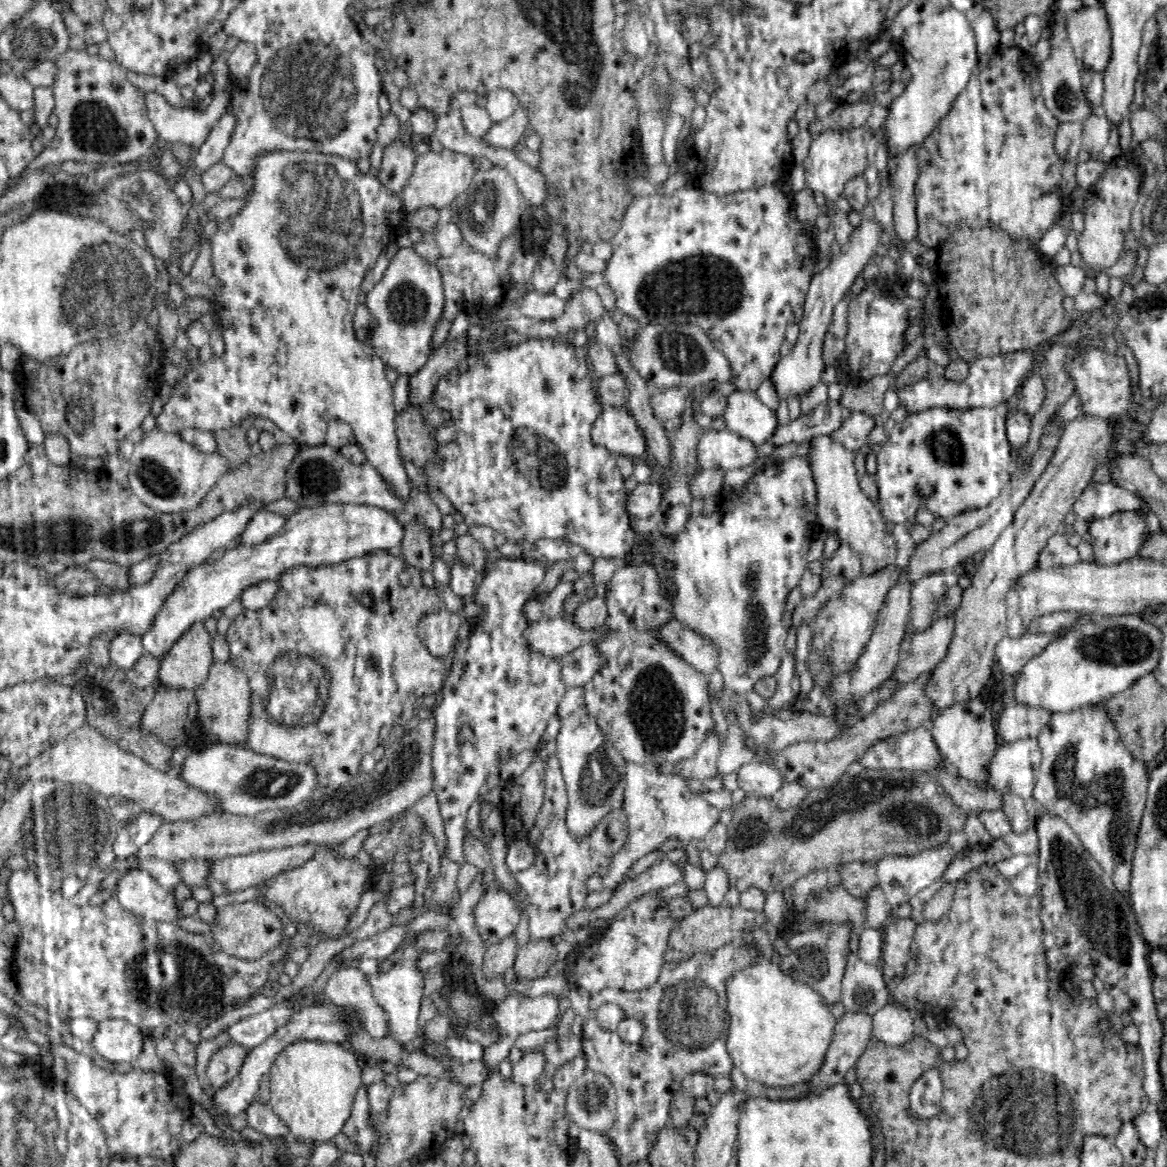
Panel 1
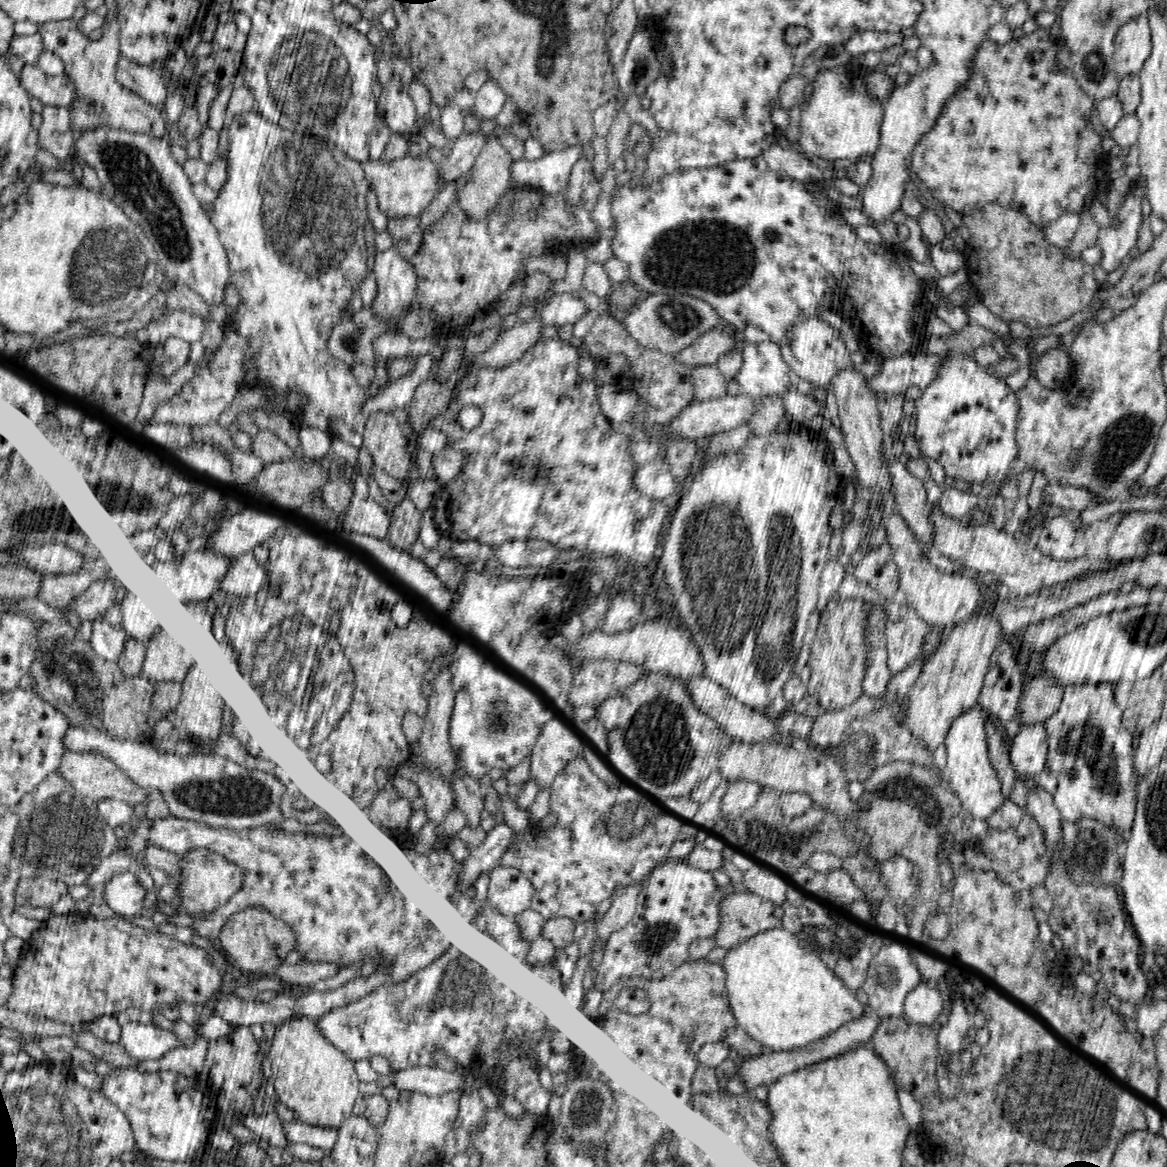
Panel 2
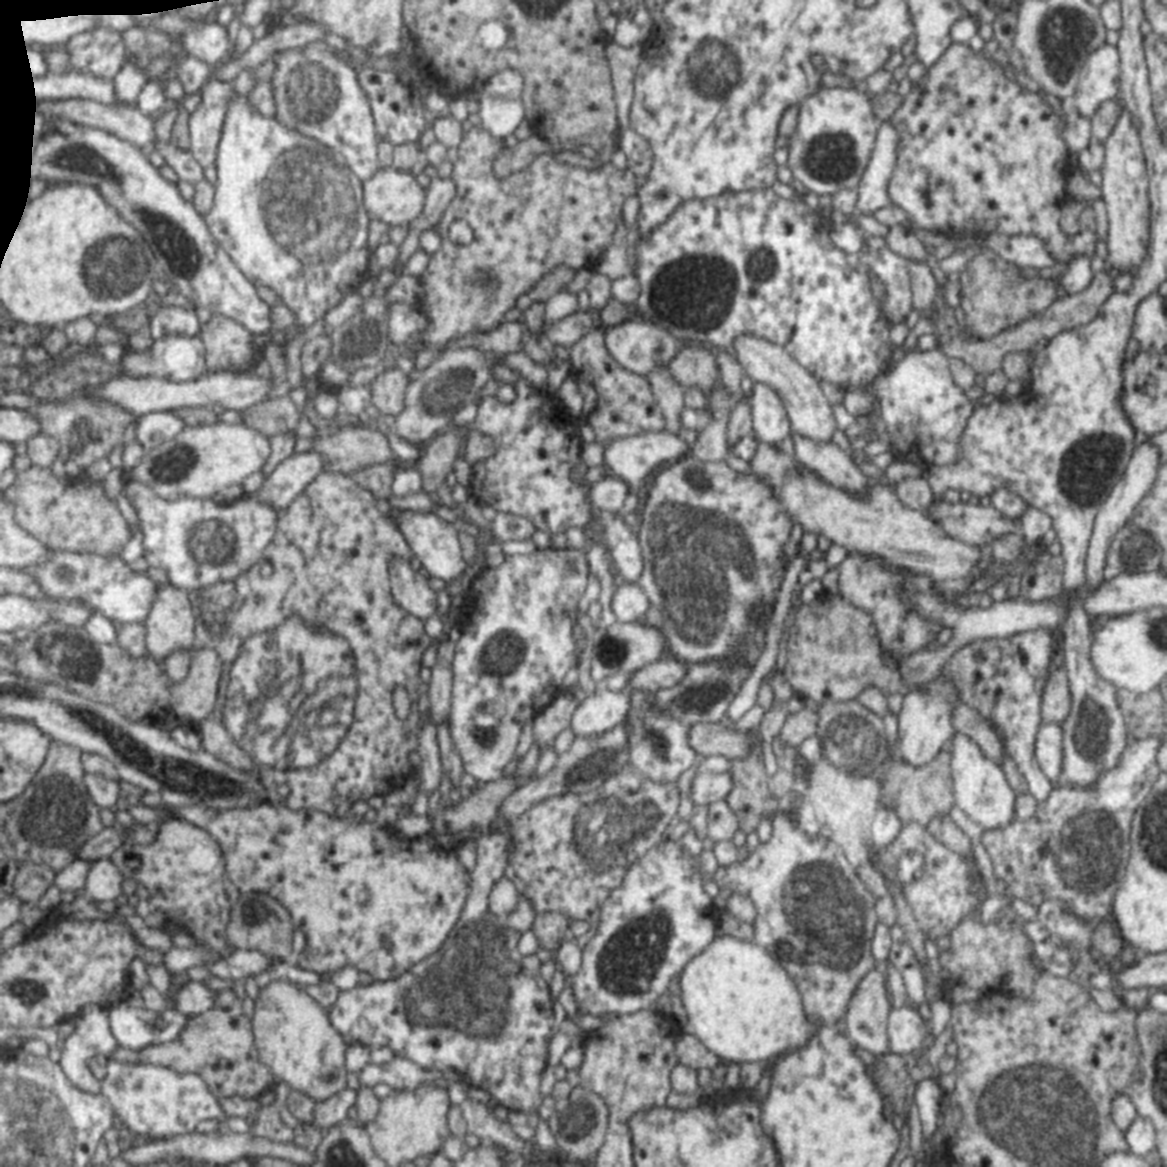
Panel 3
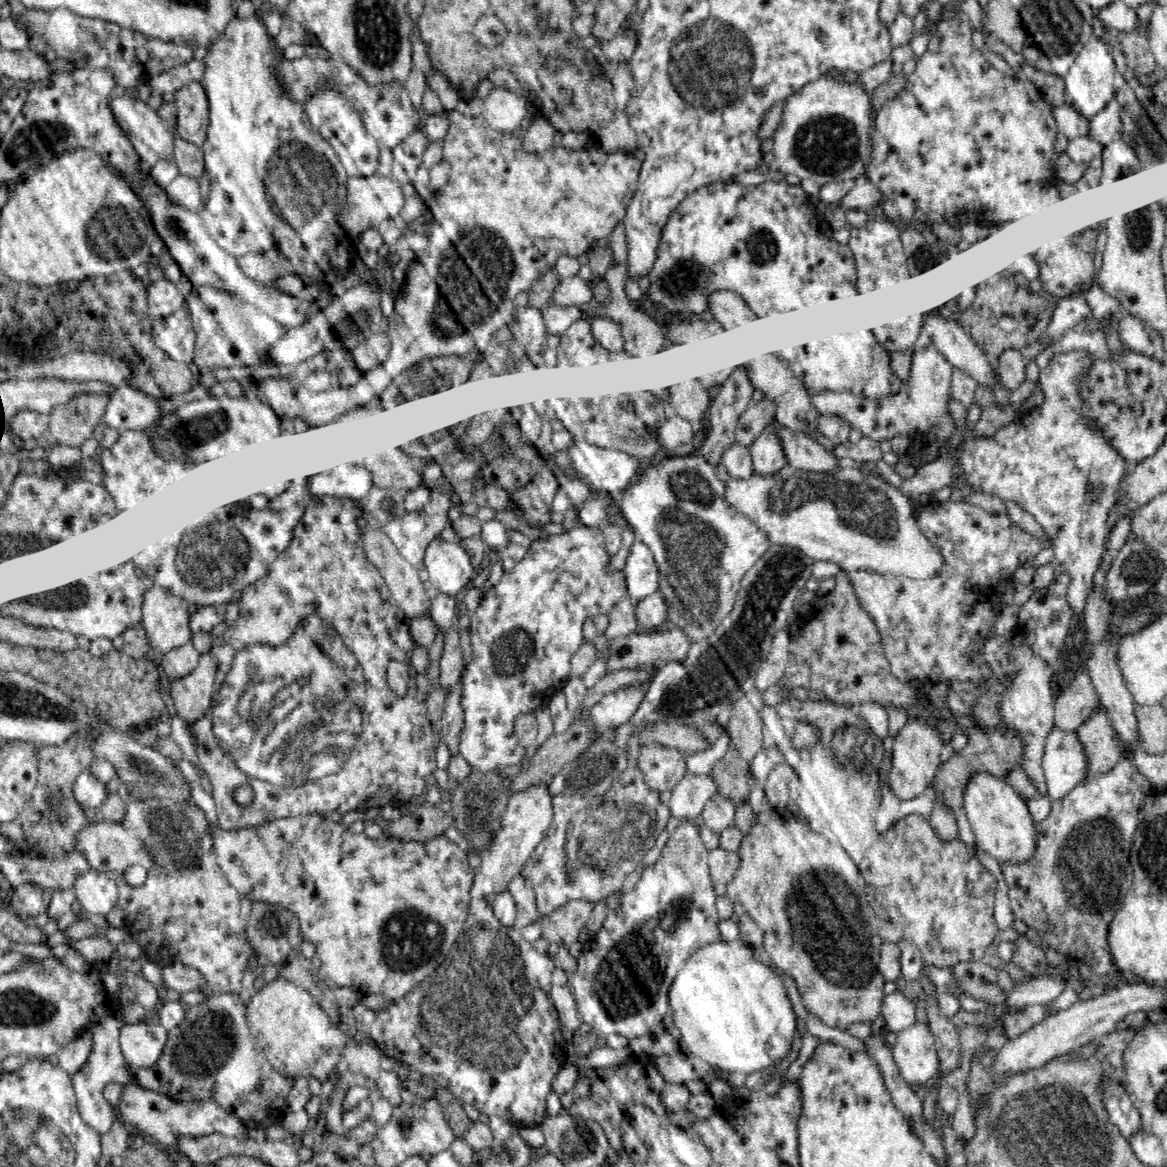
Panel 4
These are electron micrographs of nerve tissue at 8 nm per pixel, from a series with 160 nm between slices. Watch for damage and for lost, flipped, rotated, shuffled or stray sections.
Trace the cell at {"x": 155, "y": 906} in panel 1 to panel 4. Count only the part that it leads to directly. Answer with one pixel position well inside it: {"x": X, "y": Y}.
{"x": 98, "y": 894}

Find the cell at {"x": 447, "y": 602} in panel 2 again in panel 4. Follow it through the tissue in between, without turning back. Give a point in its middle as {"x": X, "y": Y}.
{"x": 450, "y": 568}

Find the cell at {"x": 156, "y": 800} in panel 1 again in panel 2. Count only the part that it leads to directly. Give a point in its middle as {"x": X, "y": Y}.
{"x": 95, "y": 778}

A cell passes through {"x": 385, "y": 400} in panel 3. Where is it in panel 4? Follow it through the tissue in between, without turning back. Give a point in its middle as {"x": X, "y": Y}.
{"x": 375, "y": 350}

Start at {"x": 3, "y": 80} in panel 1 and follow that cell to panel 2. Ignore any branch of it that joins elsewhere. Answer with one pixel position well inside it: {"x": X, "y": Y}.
{"x": 53, "y": 90}

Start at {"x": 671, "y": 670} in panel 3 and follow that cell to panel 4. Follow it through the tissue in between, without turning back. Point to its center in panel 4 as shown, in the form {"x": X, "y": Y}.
{"x": 613, "y": 680}

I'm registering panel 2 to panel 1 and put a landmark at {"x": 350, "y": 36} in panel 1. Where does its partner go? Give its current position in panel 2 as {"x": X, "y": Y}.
{"x": 348, "y": 24}

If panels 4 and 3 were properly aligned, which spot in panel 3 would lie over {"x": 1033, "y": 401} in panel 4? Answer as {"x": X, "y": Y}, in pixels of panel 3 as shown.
{"x": 1027, "y": 382}

